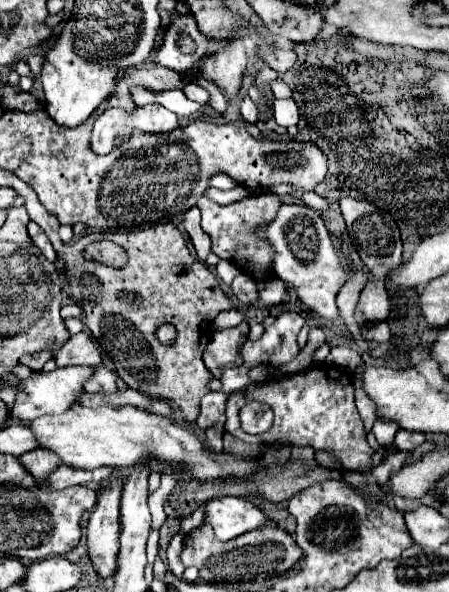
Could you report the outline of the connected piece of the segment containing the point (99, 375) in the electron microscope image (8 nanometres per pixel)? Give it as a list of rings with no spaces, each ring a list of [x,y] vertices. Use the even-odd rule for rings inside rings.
[[[103,365],[93,367],[93,379],[87,383],[87,393],[115,393],[117,391],[117,375],[105,369]]]

